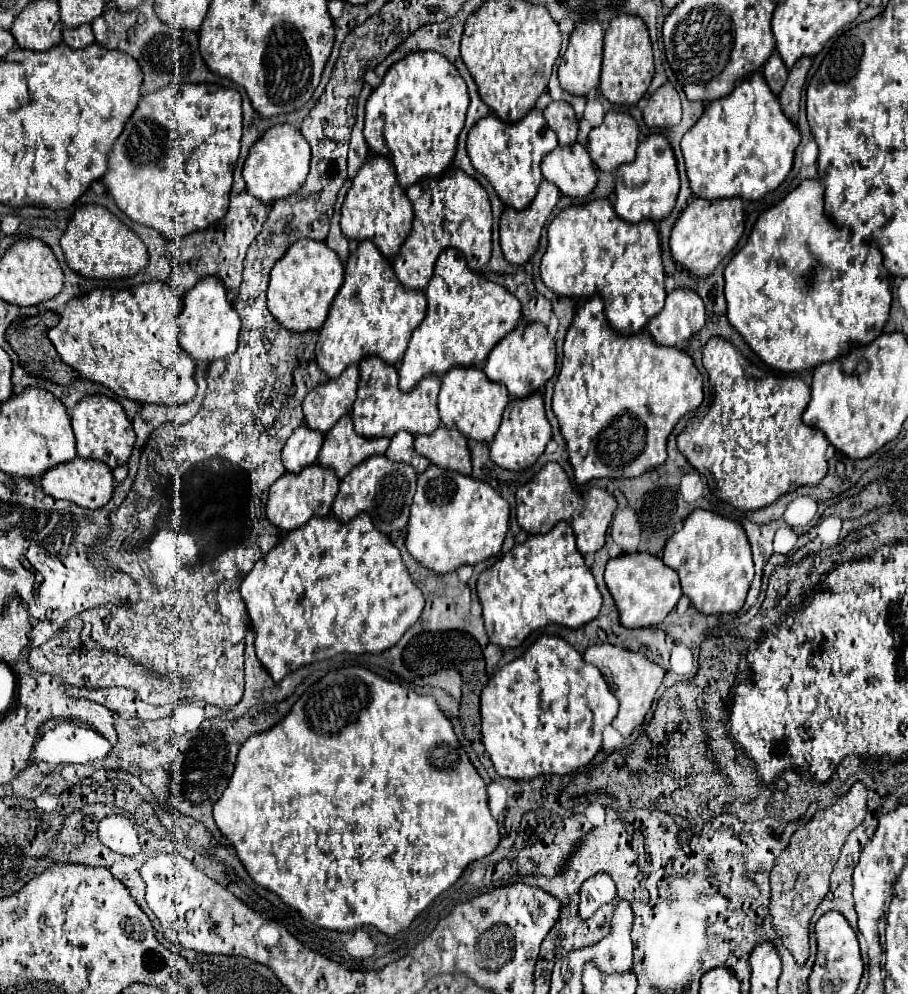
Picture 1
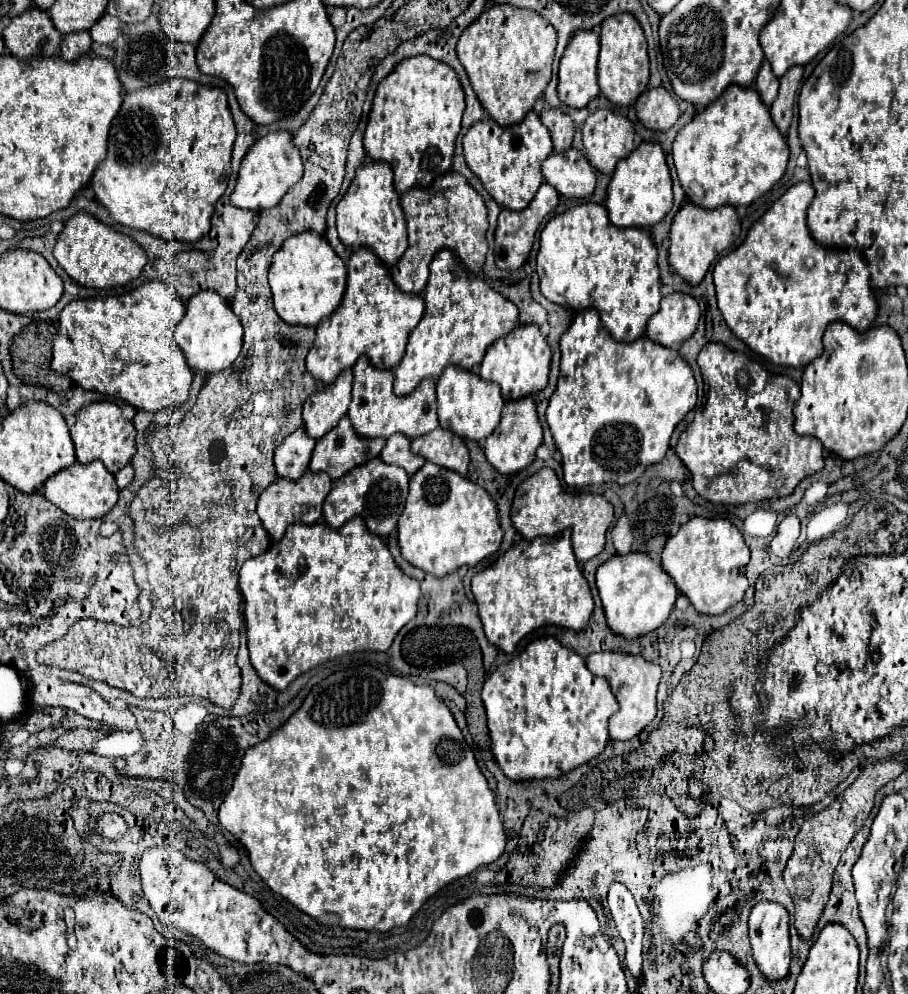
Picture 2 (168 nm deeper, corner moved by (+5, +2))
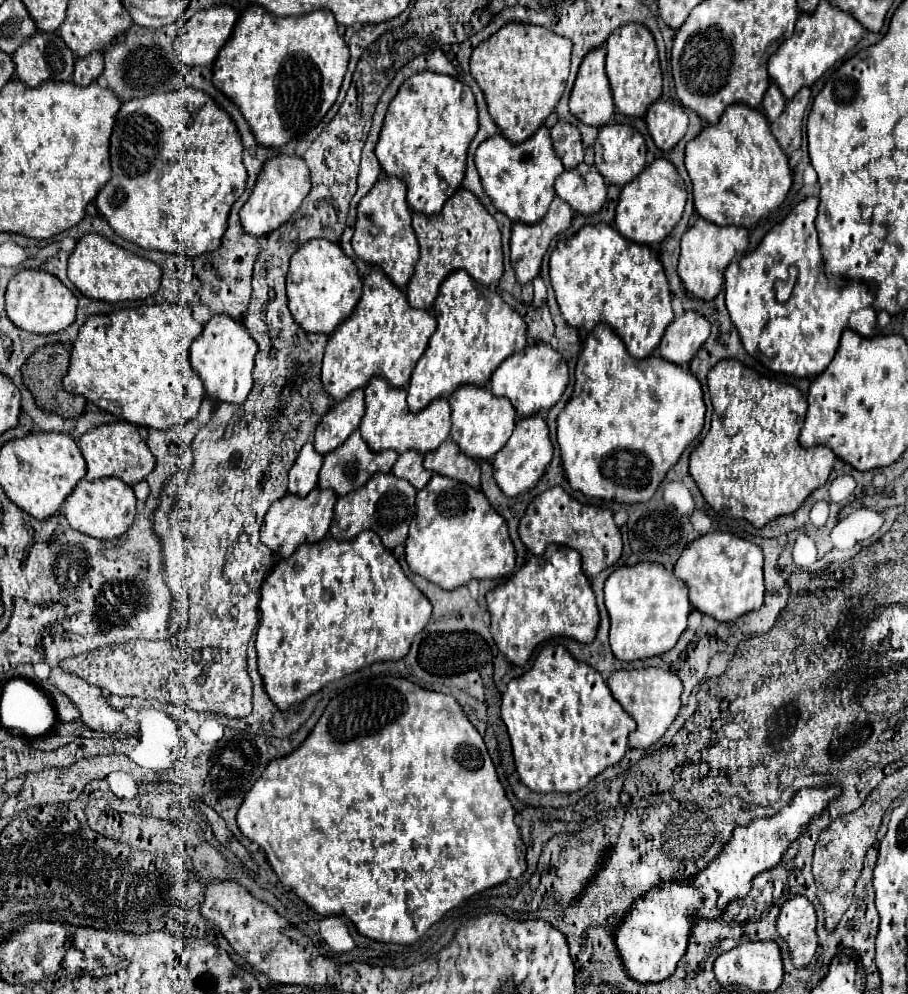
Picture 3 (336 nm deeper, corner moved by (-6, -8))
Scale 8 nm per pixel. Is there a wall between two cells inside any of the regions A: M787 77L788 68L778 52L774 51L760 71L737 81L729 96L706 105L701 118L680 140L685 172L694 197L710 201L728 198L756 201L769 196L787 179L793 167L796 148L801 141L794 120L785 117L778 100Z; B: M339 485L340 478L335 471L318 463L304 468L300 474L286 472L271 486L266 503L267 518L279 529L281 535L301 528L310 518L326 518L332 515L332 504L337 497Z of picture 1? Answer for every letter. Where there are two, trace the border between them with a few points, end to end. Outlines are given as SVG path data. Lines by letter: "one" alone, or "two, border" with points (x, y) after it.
A: two, border (761, 70), (764, 81), (777, 97)
B: one

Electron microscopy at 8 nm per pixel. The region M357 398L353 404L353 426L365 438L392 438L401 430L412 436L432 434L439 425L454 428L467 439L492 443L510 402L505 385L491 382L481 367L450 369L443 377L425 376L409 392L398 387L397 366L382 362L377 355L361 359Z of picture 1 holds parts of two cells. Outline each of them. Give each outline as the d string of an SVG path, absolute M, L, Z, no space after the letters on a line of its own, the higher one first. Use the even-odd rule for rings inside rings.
M369 355L361 359L359 367L359 385L357 398L353 404L353 426L357 434L365 438L392 438L401 430L412 436L432 434L441 425L438 412L438 394L440 377L430 374L421 379L417 386L409 392L398 387L397 366L382 362L377 355Z
M454 367L440 377L438 412L441 425L456 429L467 439L490 444L510 399L505 385L491 382L481 367Z

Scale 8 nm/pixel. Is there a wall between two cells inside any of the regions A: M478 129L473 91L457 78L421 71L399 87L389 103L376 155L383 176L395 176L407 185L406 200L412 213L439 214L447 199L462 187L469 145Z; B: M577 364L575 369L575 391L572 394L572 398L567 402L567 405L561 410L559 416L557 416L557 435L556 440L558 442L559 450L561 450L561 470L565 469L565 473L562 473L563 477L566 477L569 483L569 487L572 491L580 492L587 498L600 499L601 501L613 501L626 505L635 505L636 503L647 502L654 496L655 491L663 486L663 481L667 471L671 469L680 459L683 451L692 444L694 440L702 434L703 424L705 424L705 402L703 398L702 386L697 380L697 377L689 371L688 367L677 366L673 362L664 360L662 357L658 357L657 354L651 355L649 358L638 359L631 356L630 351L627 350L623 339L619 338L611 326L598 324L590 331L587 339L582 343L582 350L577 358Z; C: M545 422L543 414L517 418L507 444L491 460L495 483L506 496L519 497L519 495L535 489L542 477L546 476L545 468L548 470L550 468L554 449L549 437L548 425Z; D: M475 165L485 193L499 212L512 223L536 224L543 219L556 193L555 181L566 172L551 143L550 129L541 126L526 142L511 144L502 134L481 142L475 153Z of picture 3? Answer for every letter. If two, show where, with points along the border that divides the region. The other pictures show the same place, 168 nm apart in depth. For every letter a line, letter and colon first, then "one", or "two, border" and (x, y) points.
A: one
B: one
C: one
D: one

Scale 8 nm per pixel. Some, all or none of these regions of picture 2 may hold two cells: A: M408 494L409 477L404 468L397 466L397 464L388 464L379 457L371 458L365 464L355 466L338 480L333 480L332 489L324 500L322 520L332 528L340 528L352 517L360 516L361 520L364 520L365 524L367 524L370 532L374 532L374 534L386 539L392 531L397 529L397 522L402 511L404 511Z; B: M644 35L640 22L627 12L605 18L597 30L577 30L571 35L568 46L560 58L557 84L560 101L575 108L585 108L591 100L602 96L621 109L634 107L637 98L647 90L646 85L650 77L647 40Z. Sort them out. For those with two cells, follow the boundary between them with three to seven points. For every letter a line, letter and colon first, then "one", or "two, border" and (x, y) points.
A: one
B: two, border (597, 29), (599, 48), (596, 76), (600, 95)

